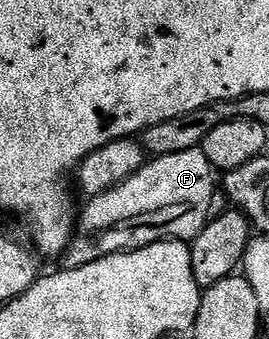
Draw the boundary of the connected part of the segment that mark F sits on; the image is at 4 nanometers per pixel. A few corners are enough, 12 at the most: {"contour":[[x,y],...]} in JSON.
{"contour":[[200,148],[150,159],[82,207],[66,268],[191,242],[213,208]]}

